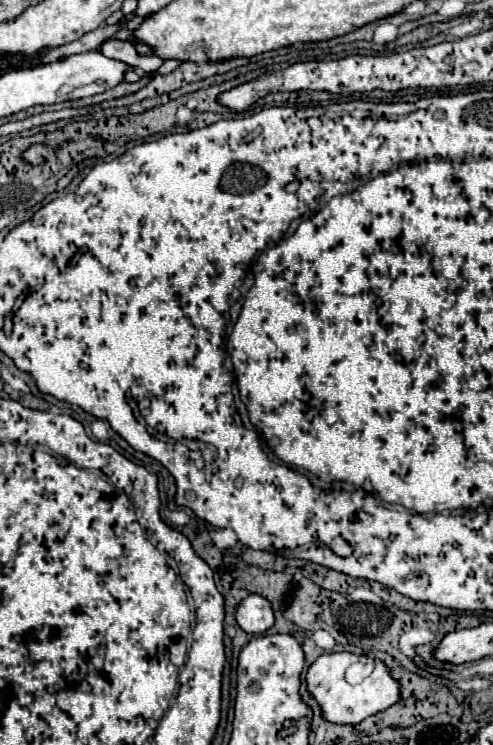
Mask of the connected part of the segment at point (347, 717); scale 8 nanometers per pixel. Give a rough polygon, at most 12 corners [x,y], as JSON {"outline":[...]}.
{"outline":[[324,653],[308,693],[330,723],[356,725],[400,701],[384,663],[360,685],[344,671],[370,659]]}

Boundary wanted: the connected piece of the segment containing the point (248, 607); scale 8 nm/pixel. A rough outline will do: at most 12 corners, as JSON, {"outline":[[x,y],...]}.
{"outline":[[248,595],[236,607],[242,631],[260,635],[274,625],[270,603]]}

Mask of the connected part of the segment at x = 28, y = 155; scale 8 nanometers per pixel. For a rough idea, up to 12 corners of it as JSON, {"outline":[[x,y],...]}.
{"outline":[[32,145],[24,159],[32,165],[44,163],[44,155],[52,149],[44,145]]}

